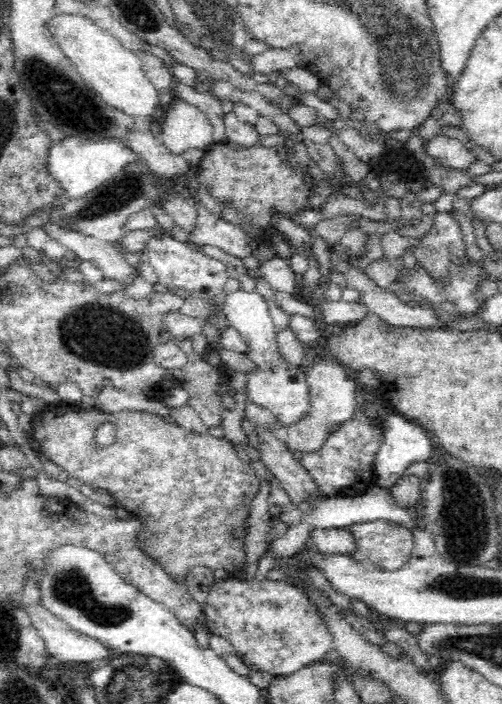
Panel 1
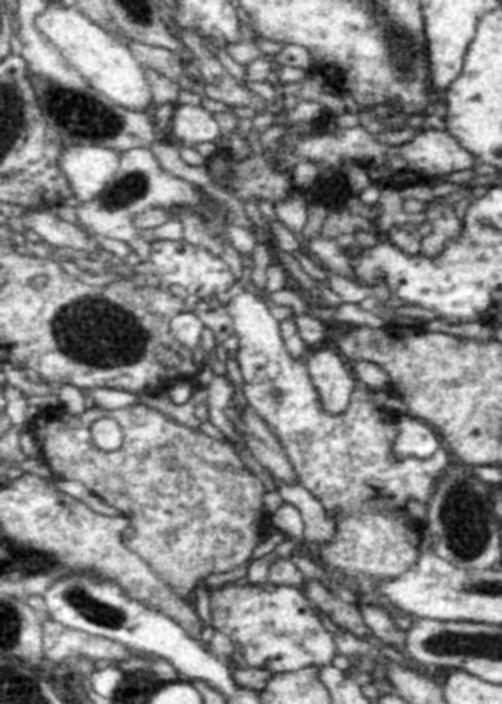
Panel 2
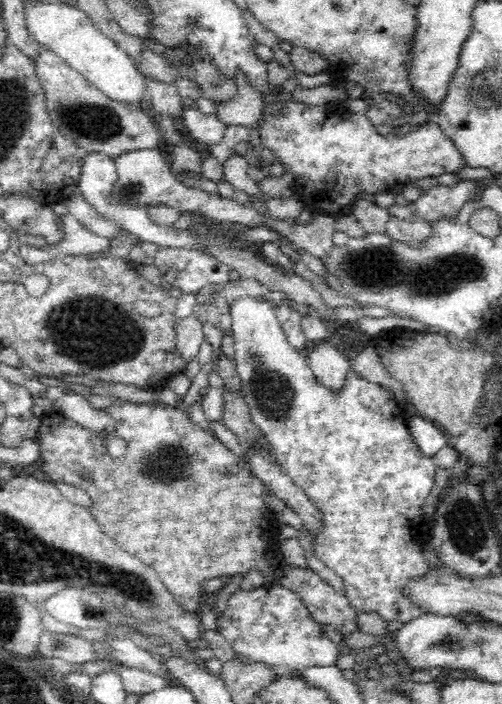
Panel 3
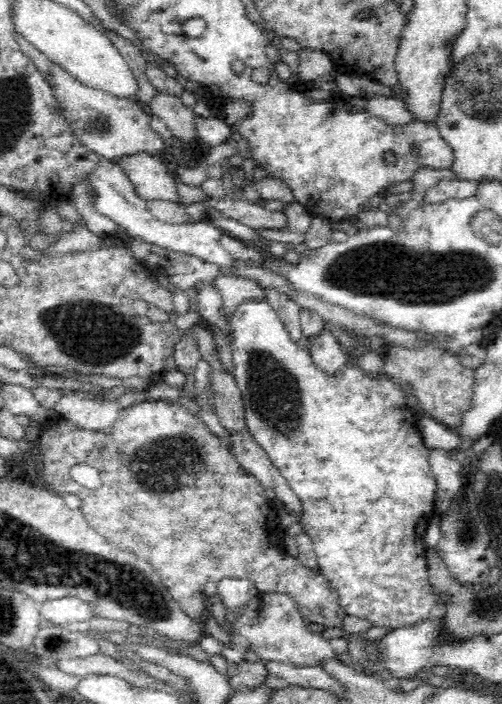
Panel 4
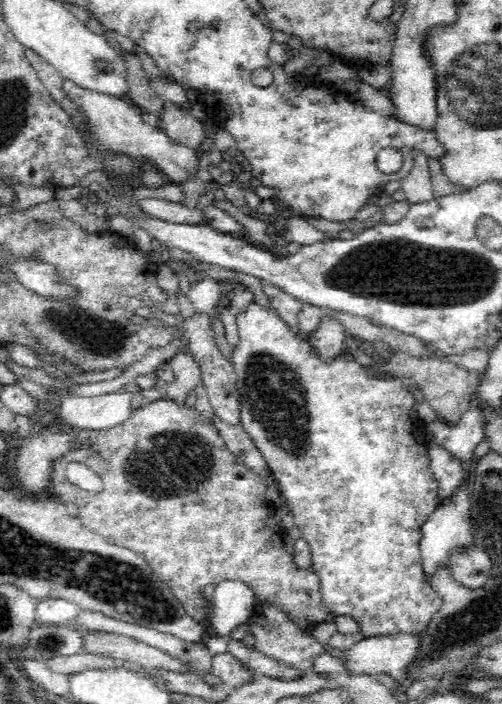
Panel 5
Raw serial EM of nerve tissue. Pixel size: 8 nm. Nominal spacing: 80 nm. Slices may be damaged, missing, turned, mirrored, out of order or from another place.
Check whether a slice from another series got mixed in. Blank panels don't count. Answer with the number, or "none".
none

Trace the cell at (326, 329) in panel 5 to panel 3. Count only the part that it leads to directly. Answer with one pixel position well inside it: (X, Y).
(329, 366)

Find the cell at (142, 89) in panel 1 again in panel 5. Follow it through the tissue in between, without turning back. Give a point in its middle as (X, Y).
(46, 25)

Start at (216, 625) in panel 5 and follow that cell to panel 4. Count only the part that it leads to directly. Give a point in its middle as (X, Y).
(233, 592)

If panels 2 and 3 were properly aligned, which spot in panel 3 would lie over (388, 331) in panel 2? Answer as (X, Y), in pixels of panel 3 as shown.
(388, 331)

